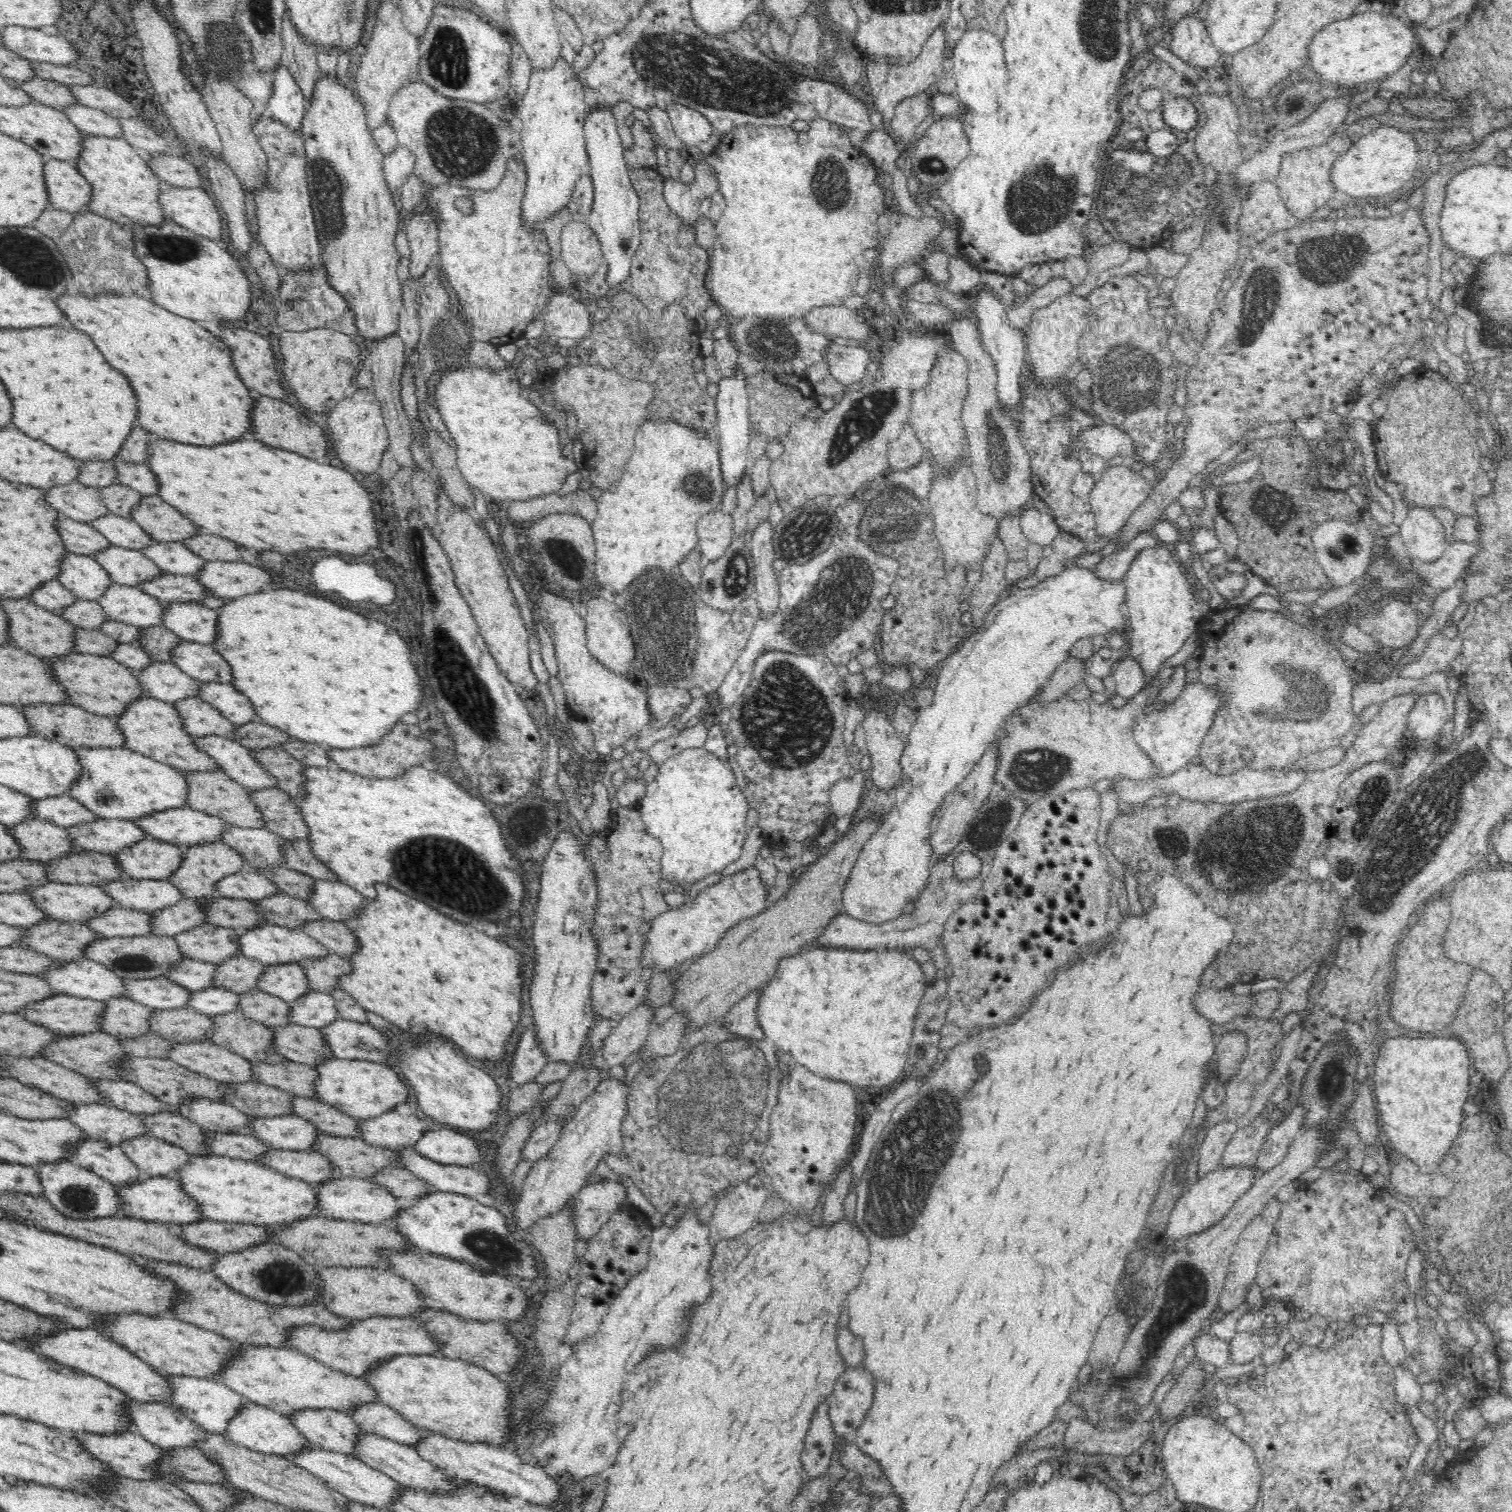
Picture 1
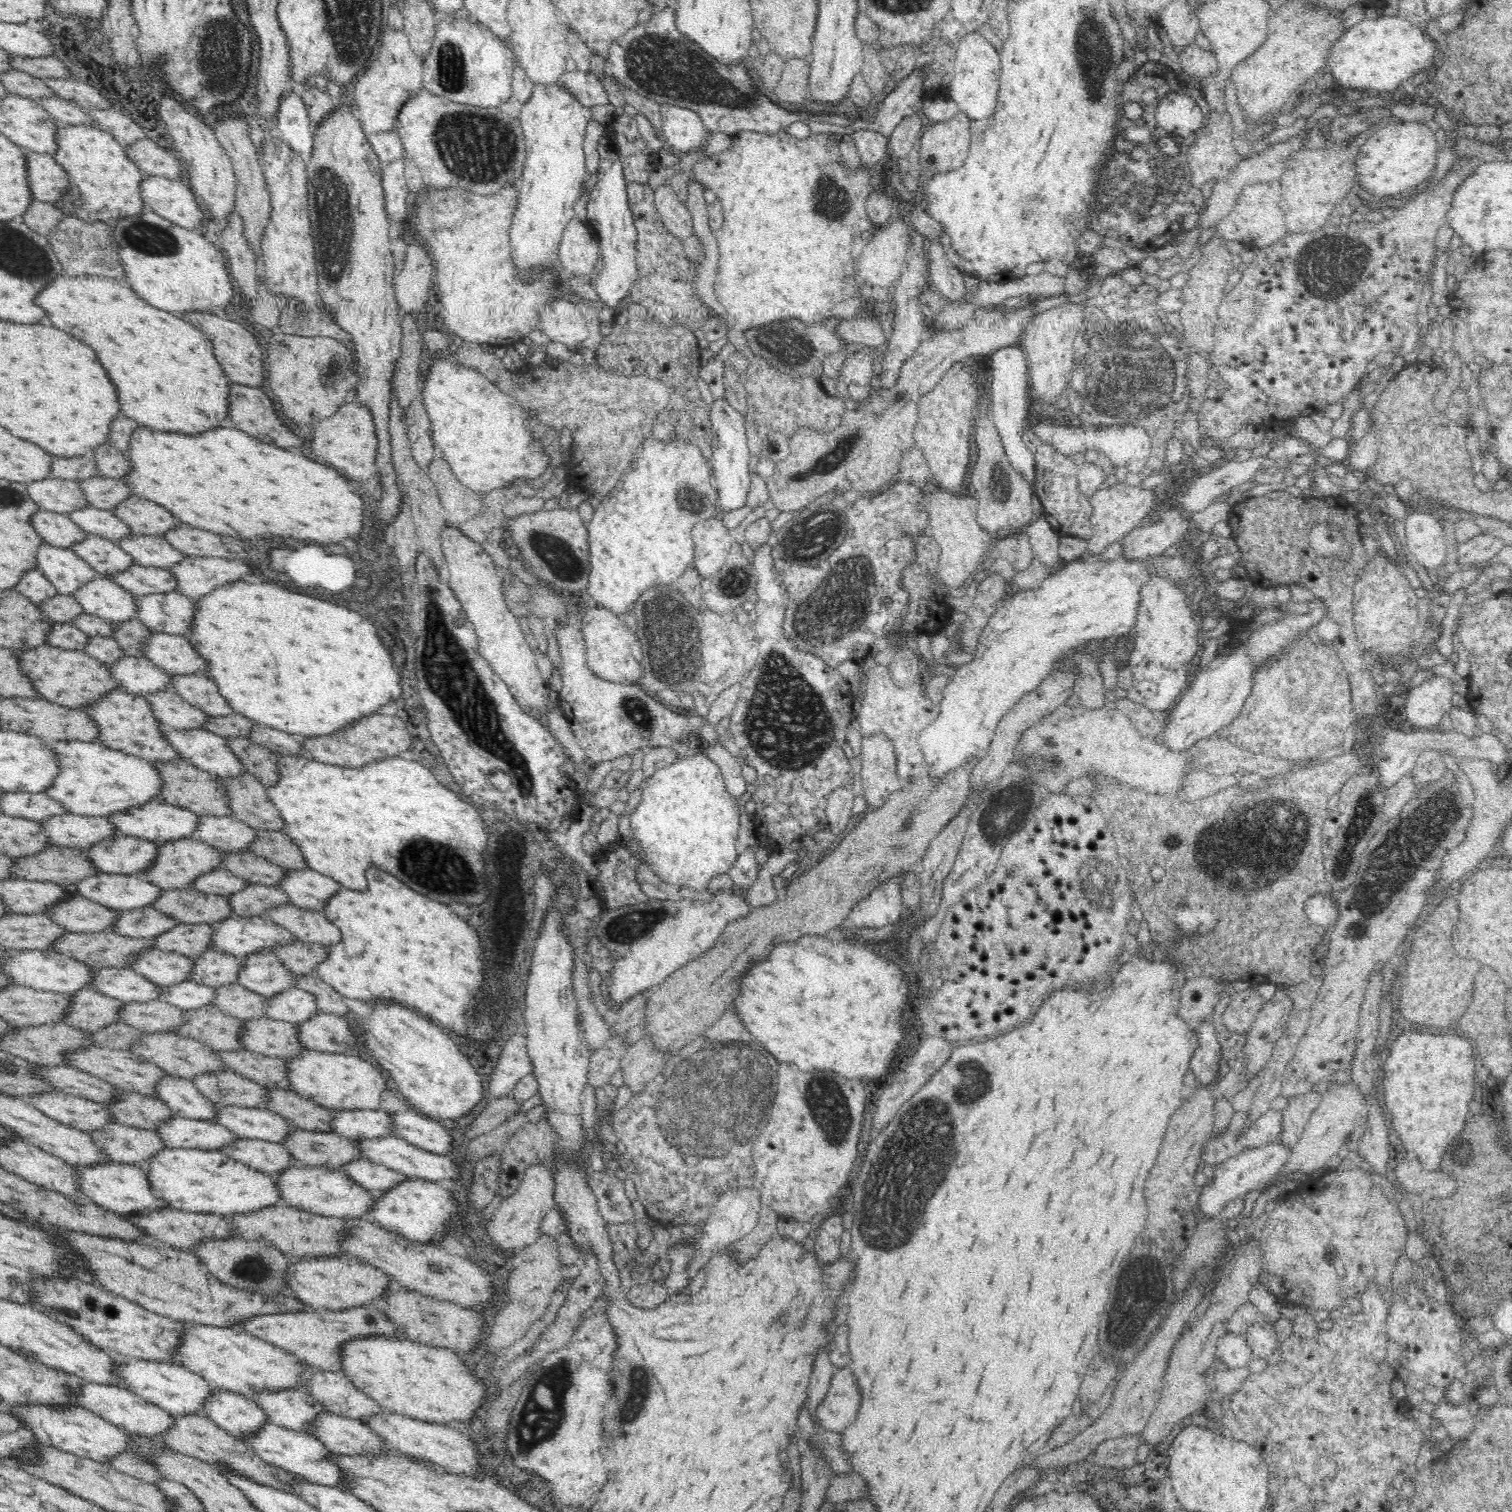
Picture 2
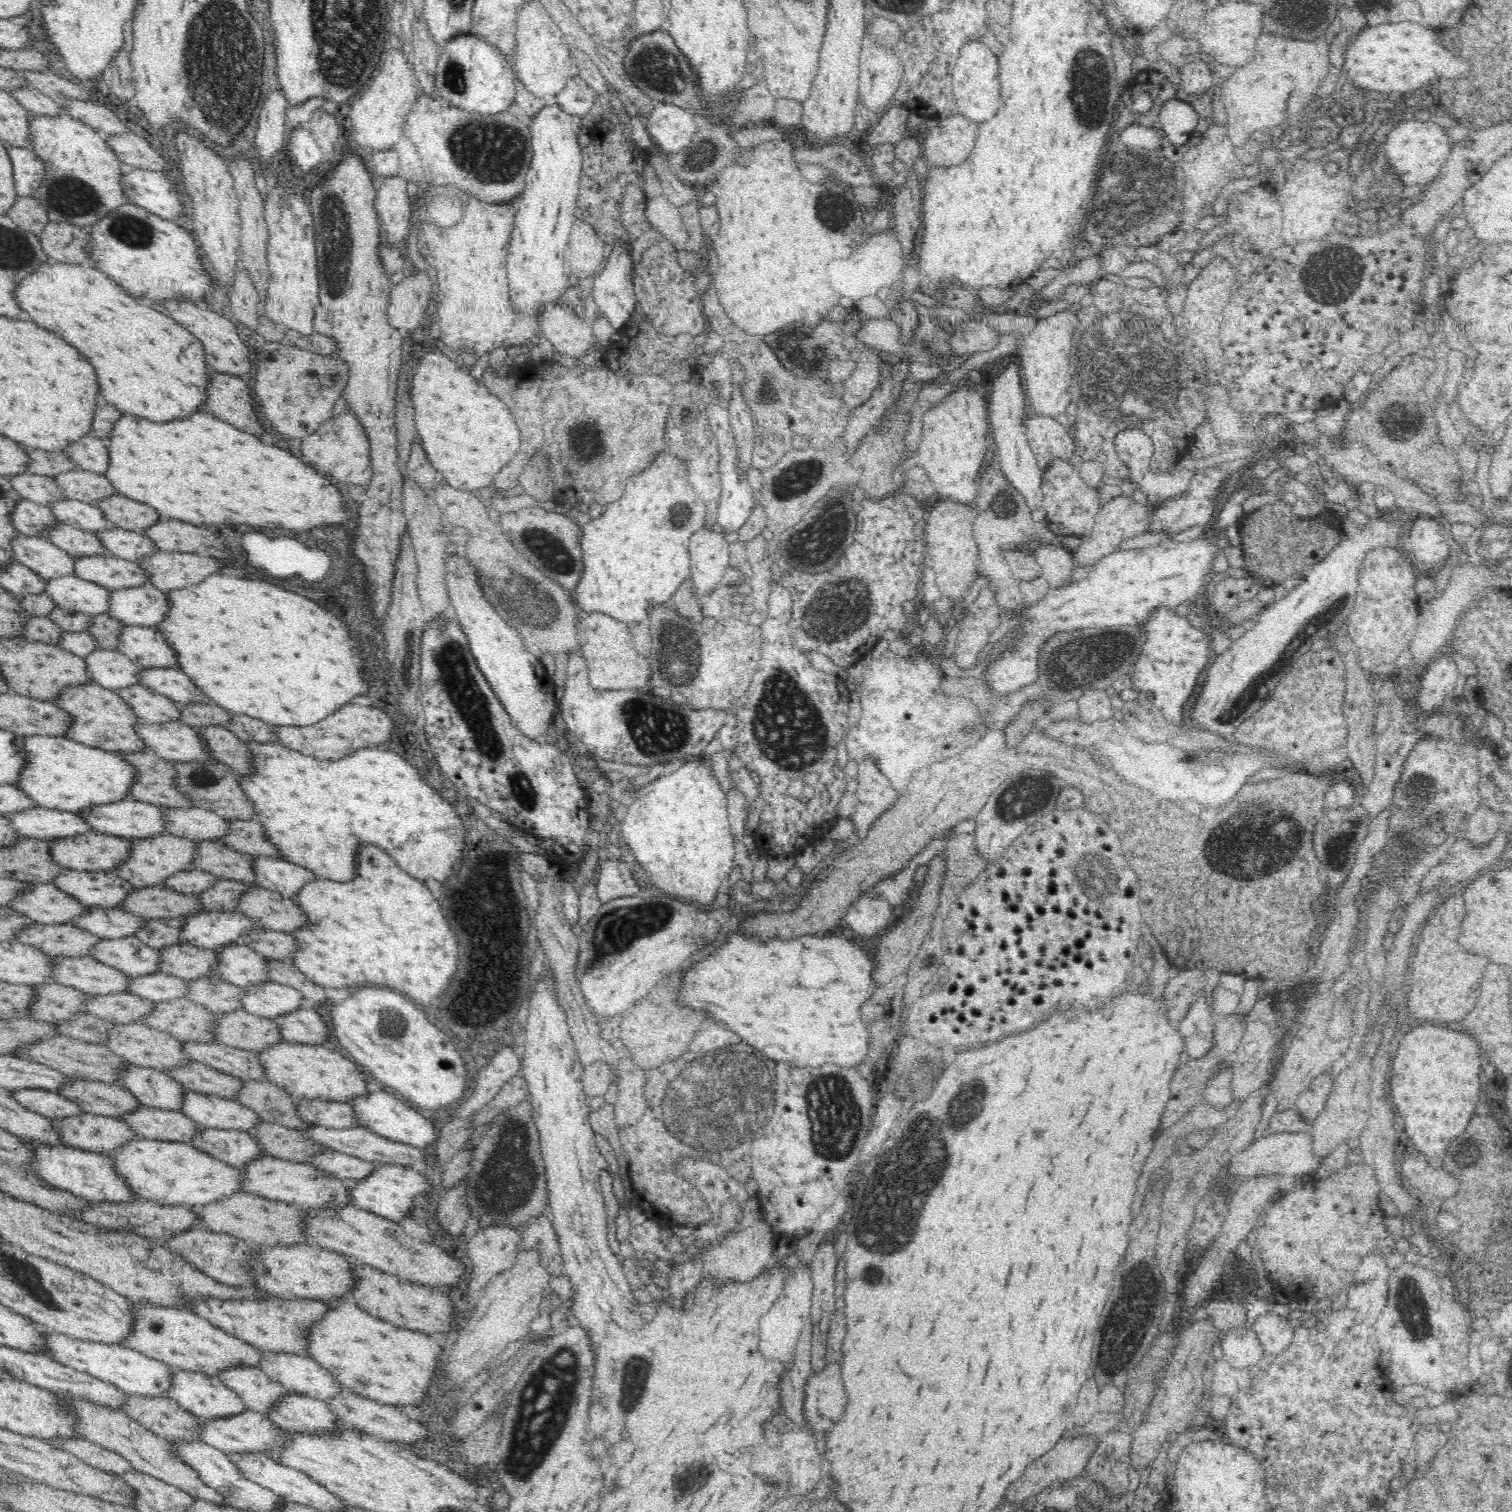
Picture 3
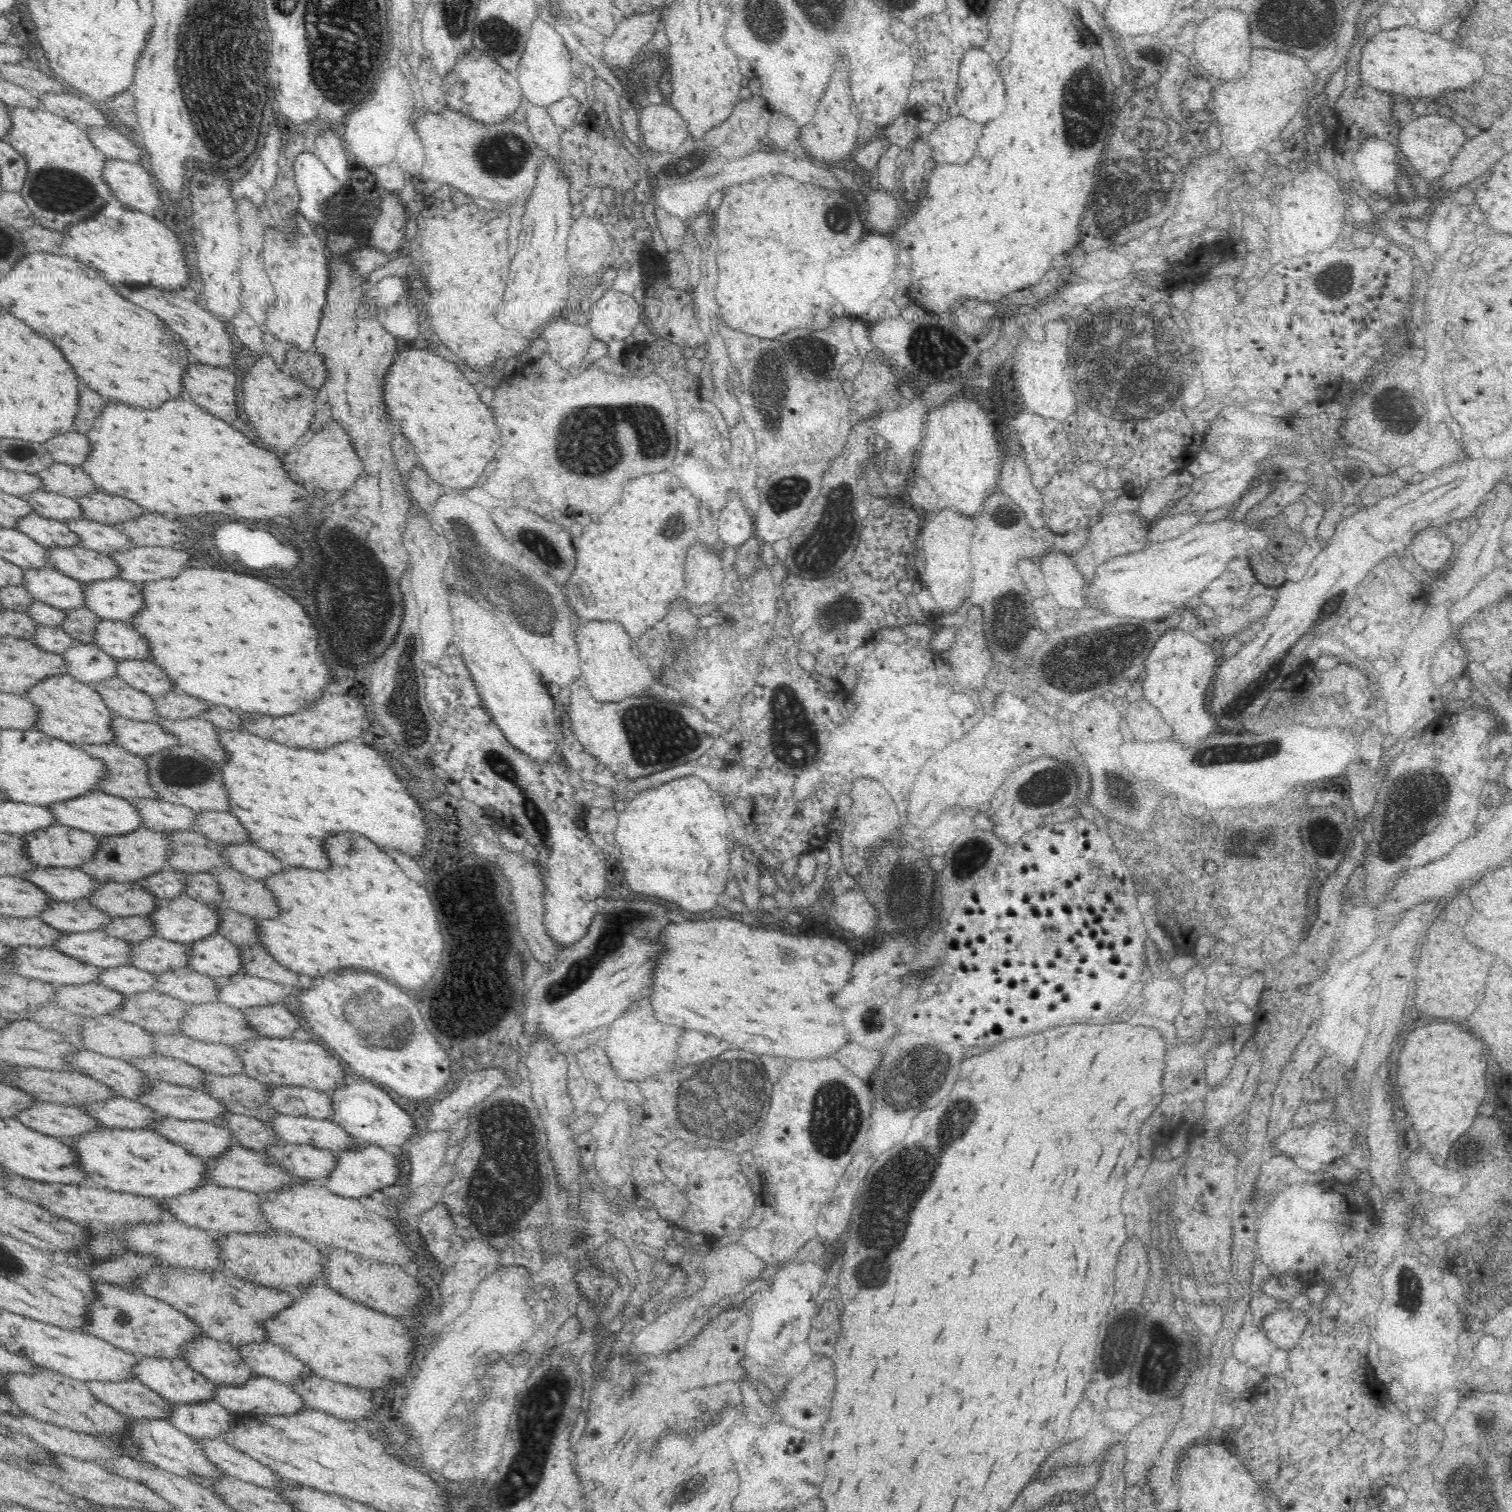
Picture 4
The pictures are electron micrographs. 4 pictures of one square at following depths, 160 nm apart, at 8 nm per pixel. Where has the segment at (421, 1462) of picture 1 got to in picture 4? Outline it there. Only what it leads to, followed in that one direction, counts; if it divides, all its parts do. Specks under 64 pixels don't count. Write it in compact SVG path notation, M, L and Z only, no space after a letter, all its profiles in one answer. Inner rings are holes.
M254 1372L242 1385L216 1385L213 1400L223 1408L240 1416L264 1416L264 1415L296 1415L305 1408L304 1401L290 1384L278 1380L256 1375Z

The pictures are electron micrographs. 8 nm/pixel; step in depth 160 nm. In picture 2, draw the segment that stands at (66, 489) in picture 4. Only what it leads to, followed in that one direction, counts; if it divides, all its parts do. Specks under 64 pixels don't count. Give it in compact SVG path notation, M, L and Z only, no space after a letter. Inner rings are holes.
M87 476L75 482L88 504L102 510L114 510L118 502L122 502L124 498L133 494L124 481L112 477Z

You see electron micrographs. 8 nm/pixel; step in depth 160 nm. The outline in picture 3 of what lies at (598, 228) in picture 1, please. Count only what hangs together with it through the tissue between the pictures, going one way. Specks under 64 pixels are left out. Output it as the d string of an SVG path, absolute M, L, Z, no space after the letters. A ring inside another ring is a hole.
M624 243L616 245L606 260L604 269L593 282L589 313L598 313L606 317L616 332L623 332L630 322L630 314L636 306L635 288L633 285L633 260Z

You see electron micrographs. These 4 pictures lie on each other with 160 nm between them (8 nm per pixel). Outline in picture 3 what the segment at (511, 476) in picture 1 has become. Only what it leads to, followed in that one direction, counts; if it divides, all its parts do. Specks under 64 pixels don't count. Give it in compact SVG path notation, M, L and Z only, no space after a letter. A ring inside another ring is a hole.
M442 352L426 354L416 366L410 396L418 438L428 460L450 486L460 490L482 488L516 454L520 440L510 410L486 386L462 370L454 358L450 360Z

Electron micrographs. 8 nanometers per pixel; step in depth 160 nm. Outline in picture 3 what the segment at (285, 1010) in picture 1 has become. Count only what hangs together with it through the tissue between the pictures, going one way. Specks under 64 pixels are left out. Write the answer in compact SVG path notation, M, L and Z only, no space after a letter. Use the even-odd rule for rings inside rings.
M218 974L186 980L184 998L204 1006L214 1014L242 1010L240 996L242 996L242 987L225 981Z

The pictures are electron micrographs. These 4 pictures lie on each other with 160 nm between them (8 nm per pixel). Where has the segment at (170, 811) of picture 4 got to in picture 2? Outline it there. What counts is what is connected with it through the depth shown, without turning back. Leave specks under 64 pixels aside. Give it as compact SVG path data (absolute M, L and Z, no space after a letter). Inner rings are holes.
M197 815L198 824L193 836L217 847L221 852L247 852L254 840L254 829L232 816Z

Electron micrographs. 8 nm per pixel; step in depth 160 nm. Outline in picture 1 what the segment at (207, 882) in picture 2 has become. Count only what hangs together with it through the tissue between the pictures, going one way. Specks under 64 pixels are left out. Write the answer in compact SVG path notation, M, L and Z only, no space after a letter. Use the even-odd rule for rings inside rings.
M241 872L230 874L218 880L215 885L216 895L228 899L248 899L256 902L268 899L270 896L280 893L279 889L268 878L252 874L252 872Z

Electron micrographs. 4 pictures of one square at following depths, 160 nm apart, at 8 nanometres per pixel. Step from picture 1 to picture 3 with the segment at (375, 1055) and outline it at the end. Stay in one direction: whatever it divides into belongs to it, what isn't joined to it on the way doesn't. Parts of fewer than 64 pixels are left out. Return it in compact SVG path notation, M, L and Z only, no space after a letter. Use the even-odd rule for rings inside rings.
M310 1005L272 1019L278 1027L281 1040L306 1044L330 1044L332 1038L324 1018Z

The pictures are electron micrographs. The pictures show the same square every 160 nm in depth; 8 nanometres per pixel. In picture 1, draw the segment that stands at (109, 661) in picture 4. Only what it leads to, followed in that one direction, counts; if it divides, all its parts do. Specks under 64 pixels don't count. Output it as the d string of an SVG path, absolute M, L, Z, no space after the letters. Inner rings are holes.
M151 661L140 671L134 671L145 696L167 703L174 703L182 698L196 697L197 680L179 670L168 661Z

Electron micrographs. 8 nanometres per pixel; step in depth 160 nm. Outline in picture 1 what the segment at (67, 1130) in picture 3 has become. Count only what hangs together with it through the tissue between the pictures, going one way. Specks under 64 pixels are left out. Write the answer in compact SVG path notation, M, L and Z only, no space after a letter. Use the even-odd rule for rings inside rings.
M154 1134L122 1140L118 1145L138 1168L142 1179L150 1176L172 1177L191 1158L182 1147L156 1138Z

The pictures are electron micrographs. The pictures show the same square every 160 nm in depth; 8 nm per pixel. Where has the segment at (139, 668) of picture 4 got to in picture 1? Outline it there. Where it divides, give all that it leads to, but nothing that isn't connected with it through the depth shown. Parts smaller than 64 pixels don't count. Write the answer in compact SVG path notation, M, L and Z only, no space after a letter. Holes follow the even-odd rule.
M197 681L198 699L212 705L220 711L220 715L235 725L257 720L254 716L254 705L248 697L236 691L232 684L221 682Z

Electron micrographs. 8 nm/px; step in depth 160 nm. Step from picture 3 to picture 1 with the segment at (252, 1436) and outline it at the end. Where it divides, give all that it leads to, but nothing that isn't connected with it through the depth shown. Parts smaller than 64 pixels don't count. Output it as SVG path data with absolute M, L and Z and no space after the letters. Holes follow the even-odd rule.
M312 1444L310 1448L302 1448L287 1458L290 1458L297 1467L306 1469L316 1478L320 1478L331 1490L342 1494L350 1501L361 1502L384 1510L388 1509L388 1504L401 1492L399 1483L350 1454L332 1452Z

